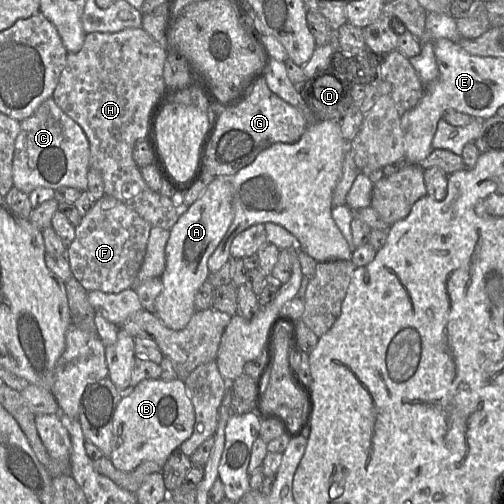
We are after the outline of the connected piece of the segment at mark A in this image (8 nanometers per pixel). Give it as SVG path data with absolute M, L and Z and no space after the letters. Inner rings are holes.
M215 177L171 228L165 248L166 268L161 276L163 290L155 299L155 314L167 328L185 328L195 313L195 294L210 275L208 259L220 244L233 219L231 177Z

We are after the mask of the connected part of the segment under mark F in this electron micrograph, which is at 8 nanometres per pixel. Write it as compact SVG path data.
M104 195L75 227L75 239L67 248L73 276L89 291L117 294L134 285L142 265L152 226L135 210Z

